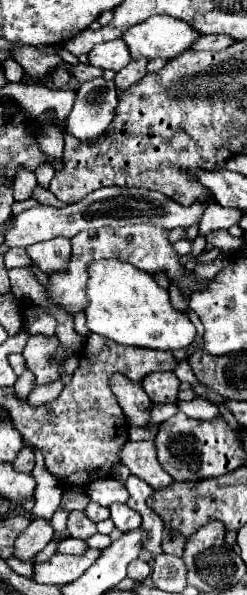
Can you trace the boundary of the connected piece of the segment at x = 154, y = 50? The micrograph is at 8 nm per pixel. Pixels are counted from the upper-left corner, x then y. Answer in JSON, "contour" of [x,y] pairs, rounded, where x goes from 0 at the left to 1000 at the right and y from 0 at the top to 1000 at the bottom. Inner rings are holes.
{"contour":[[[607,27],[575,40],[526,47],[494,67],[518,74],[534,97],[664,97],[696,101],[737,87],[769,84],[802,54],[753,37],[696,27]]]}

